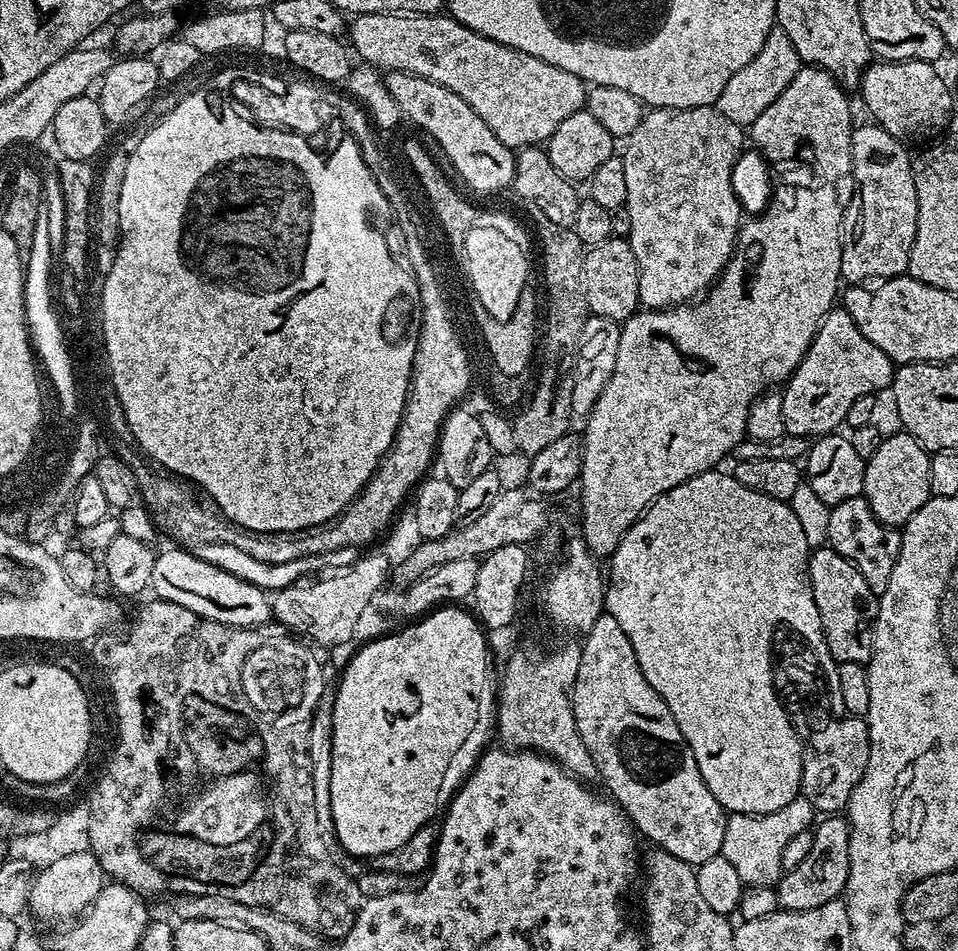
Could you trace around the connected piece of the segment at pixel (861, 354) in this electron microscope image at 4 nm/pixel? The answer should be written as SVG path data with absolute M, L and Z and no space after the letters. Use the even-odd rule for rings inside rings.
M833 307L831 312L824 315L824 321L820 324L820 329L816 332L802 362L783 385L782 395L785 398L838 398L838 400L834 402L828 400L822 404L814 404L810 400L782 402L782 406L786 408L804 408L800 412L786 412L785 433L789 436L804 437L804 430L810 428L804 424L806 418L808 420L812 418L812 424L818 424L820 418L826 422L836 416L846 420L847 411L858 398L862 398L863 395L880 394L883 388L885 391L891 385L893 375L893 360L882 350L878 350L878 346L874 346L874 342L870 342L870 338L866 338L862 330L858 330L854 318L850 318L850 314L844 311L843 307ZM824 392L832 392L832 394L824 396ZM812 408L822 408L822 410L818 412Z

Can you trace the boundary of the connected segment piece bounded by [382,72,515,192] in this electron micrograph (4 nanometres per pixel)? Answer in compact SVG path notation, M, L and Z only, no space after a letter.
M388 72L382 81L398 102L401 117L417 124L448 155L453 170L474 191L500 192L511 185L515 166L513 149L498 142L494 130L490 130L454 90L446 90L446 86L438 86L438 82L409 72Z

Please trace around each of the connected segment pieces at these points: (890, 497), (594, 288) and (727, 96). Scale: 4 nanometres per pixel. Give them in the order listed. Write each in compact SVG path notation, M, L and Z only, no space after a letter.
M896 430L893 436L885 435L880 441L878 450L866 461L864 466L864 499L867 500L870 510L883 524L889 526L903 526L908 519L920 509L932 496L930 490L930 462L931 455L923 444L903 430Z
M612 236L606 242L587 249L582 266L584 298L587 311L606 320L623 322L637 311L640 304L640 271L634 250L623 236Z
M773 26L770 34L766 34L766 42L762 42L762 50L758 50L758 54L754 54L754 58L750 58L750 62L746 62L746 66L742 66L742 70L738 70L725 86L719 99L720 113L730 118L730 122L750 126L758 114L762 114L762 110L766 110L766 106L770 106L770 102L790 86L790 82L794 82L801 67L802 61L798 50L794 50L794 42L790 42L790 34L779 26Z

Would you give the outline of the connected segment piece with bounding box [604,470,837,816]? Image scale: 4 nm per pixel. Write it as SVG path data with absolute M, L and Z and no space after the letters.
M721 470L703 472L662 494L648 505L630 530L620 540L610 557L612 569L606 572L606 587L604 590L604 607L607 615L622 626L622 634L630 638L630 646L634 646L634 654L638 658L638 666L642 674L646 674L646 682L658 690L662 702L670 706L670 714L674 714L674 722L678 722L678 730L682 730L682 738L686 746L694 754L694 762L698 762L698 770L710 786L710 794L718 798L725 813L745 812L751 816L761 816L774 810L782 810L801 795L802 762L804 750L802 736L796 733L788 712L784 709L782 696L772 696L772 684L768 684L768 632L772 632L772 624L776 620L788 620L792 628L800 628L808 640L812 640L812 648L816 648L816 656L820 656L820 664L837 664L826 646L826 638L822 630L822 618L818 614L818 606L814 602L812 583L808 577L808 558L810 549L806 535L802 532L801 523L795 517L794 510L788 502L775 500L766 494L758 494L758 490L750 490L736 480L735 475L728 476Z

